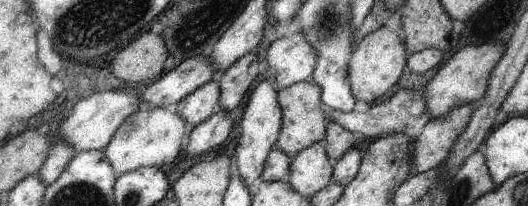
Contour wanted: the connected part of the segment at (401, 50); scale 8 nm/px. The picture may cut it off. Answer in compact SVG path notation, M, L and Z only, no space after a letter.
M381 26L362 40L358 40L348 63L348 80L351 82L355 98L362 99L369 105L377 102L379 97L383 97L399 81L405 69L405 61L408 59L403 43L399 41L397 33L393 33L385 26Z

